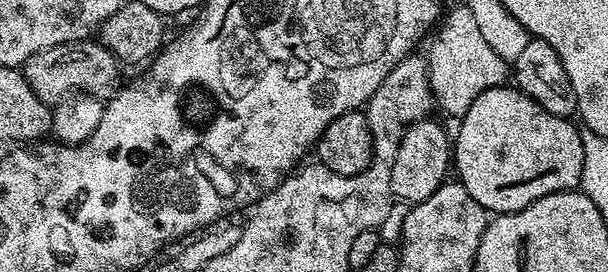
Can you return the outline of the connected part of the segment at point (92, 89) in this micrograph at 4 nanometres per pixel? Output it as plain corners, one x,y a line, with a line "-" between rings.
87,38
73,44
48,46
48,50
40,50
32,54
25,64
21,65
22,76
47,106
53,106
59,100
71,94
94,96
100,101
107,101
117,93
123,83
120,61
97,39

